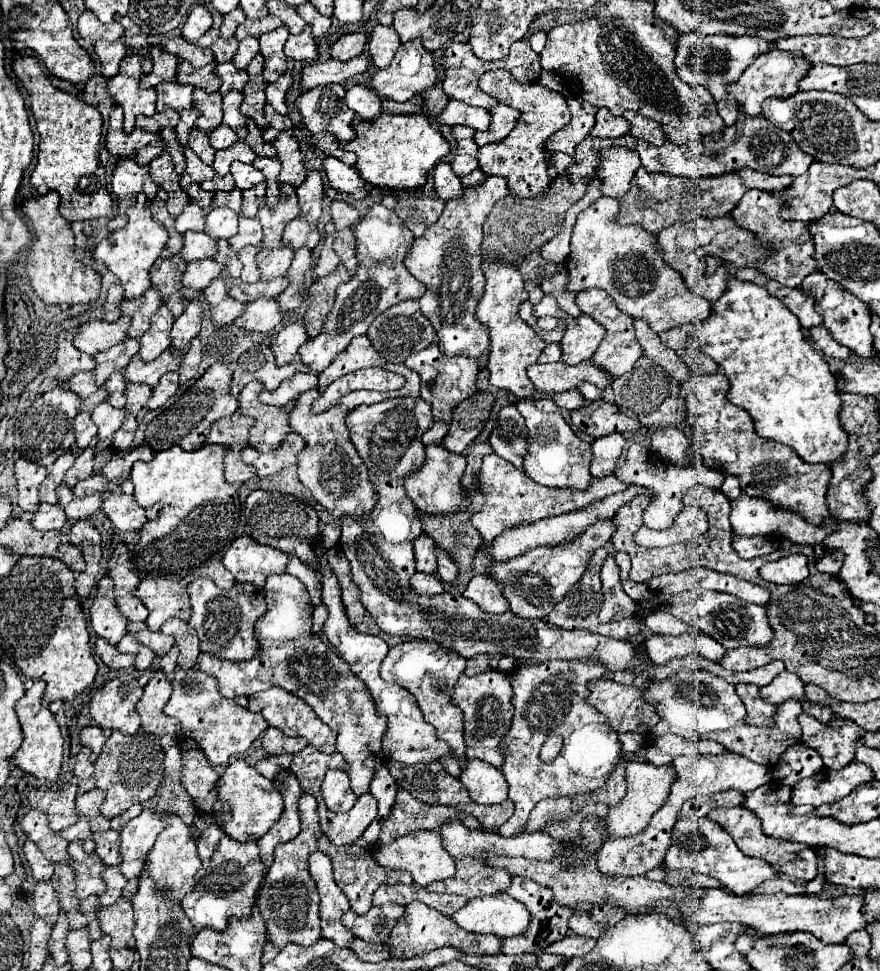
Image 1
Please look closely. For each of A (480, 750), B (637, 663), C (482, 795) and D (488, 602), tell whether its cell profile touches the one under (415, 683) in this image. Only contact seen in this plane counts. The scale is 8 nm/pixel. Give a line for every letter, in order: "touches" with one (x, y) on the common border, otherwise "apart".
A: touches (462, 716)
B: touches (445, 648)
C: touches (463, 769)
D: apart

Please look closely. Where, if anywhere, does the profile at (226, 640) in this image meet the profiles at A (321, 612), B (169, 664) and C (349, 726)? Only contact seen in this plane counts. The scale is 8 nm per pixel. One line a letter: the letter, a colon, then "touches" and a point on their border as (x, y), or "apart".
A: apart
B: apart
C: touches (254, 636)

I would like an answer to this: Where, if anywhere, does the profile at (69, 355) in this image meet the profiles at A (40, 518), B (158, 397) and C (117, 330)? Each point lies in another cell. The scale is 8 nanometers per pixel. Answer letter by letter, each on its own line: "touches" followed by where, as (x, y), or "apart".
A: apart
B: apart
C: touches (80, 350)

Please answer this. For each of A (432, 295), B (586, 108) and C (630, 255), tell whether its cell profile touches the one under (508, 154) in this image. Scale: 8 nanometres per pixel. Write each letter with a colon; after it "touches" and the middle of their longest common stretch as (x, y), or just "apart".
A: touches (501, 177)
B: touches (563, 126)
C: apart

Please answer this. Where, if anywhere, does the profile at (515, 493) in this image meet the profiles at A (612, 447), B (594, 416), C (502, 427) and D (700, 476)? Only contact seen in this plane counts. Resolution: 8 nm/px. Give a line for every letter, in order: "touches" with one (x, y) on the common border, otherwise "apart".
A: touches (602, 477)
B: apart
C: touches (507, 461)
D: touches (619, 480)

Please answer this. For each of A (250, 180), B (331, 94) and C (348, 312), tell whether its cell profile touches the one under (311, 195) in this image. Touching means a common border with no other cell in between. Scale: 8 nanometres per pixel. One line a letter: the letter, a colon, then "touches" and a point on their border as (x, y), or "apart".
A: apart
B: apart
C: apart

